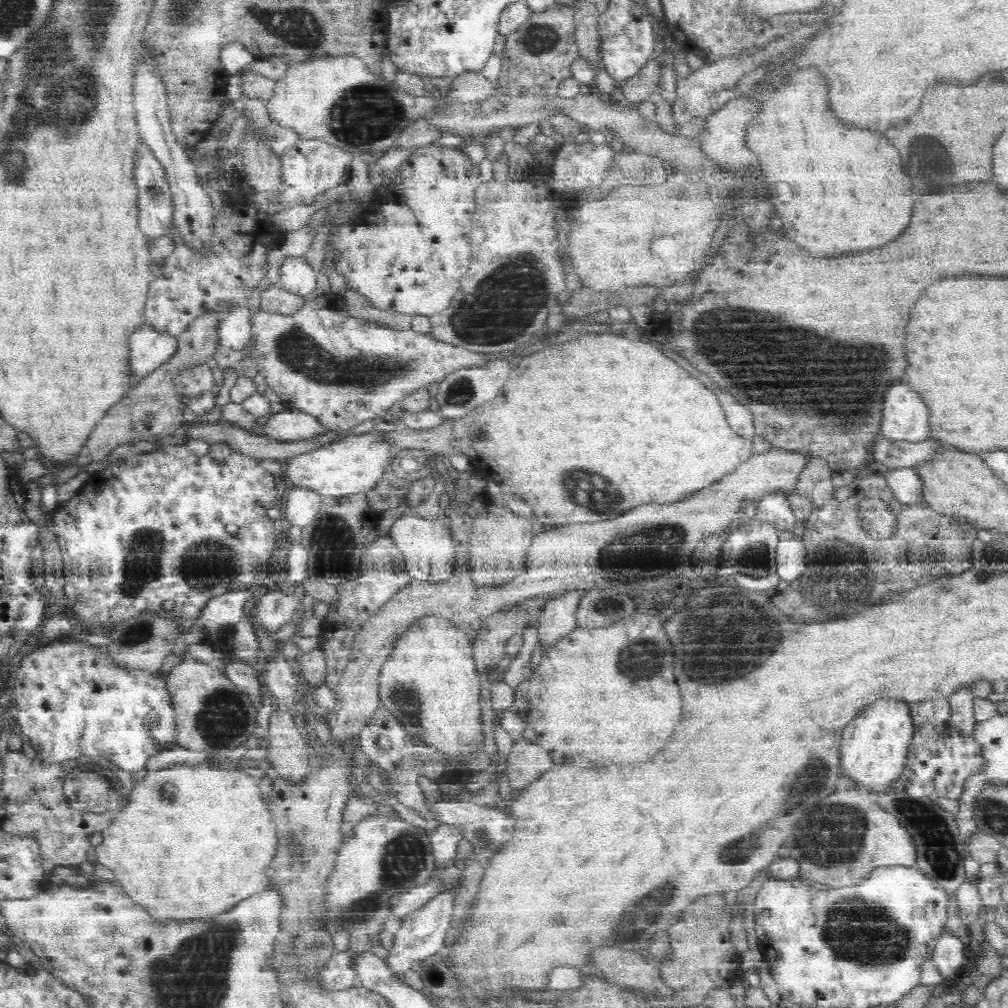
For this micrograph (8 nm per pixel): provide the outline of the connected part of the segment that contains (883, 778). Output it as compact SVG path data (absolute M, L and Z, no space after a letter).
M880 698L866 706L858 716L854 716L848 726L844 726L842 762L844 774L862 784L865 790L885 794L892 780L904 768L908 747L914 733L911 703L907 699Z

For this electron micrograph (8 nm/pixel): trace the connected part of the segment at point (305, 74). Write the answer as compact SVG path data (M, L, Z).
M352 55L346 57L302 62L300 66L287 67L284 76L275 81L272 94L264 101L273 124L292 130L299 139L316 138L327 144L342 147L360 156L370 153L376 156L390 149L400 132L414 120L426 117L436 111L431 95L414 96L402 92L387 80L380 79L364 67L364 63Z

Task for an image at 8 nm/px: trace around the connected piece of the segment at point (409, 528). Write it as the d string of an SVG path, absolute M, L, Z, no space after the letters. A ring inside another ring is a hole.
M406 511L392 522L390 536L400 549L410 576L416 576L420 580L428 582L445 581L452 576L452 562L454 562L454 543L446 530L447 525L441 519L430 521L412 511ZM426 574L426 576L424 576Z

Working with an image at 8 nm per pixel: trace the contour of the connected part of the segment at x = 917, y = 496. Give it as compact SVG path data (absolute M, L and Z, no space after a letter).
M912 467L888 468L880 475L886 481L892 496L902 504L915 505L923 502L922 481Z

